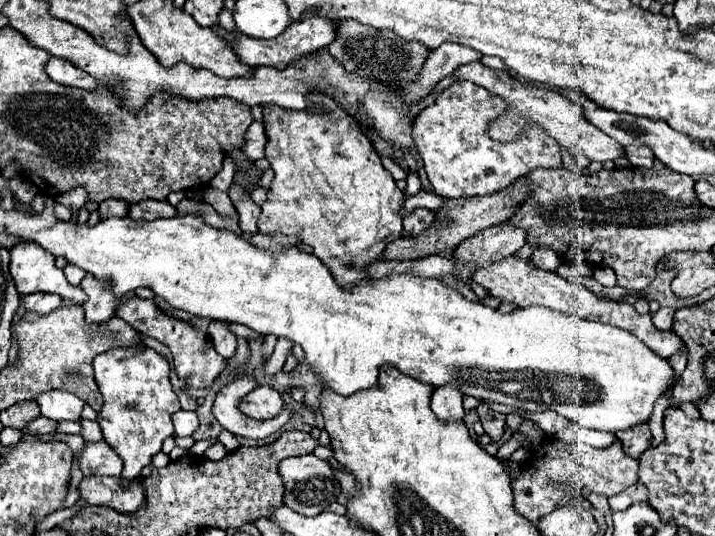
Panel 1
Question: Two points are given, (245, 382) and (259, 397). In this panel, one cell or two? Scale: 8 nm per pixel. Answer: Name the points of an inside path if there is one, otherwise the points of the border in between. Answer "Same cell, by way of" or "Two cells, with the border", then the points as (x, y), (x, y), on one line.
Two cells, with the border (255, 385), (254, 389), (243, 397), (239, 405), (239, 409), (246, 416), (258, 420), (271, 420), (277, 418), (286, 410)

